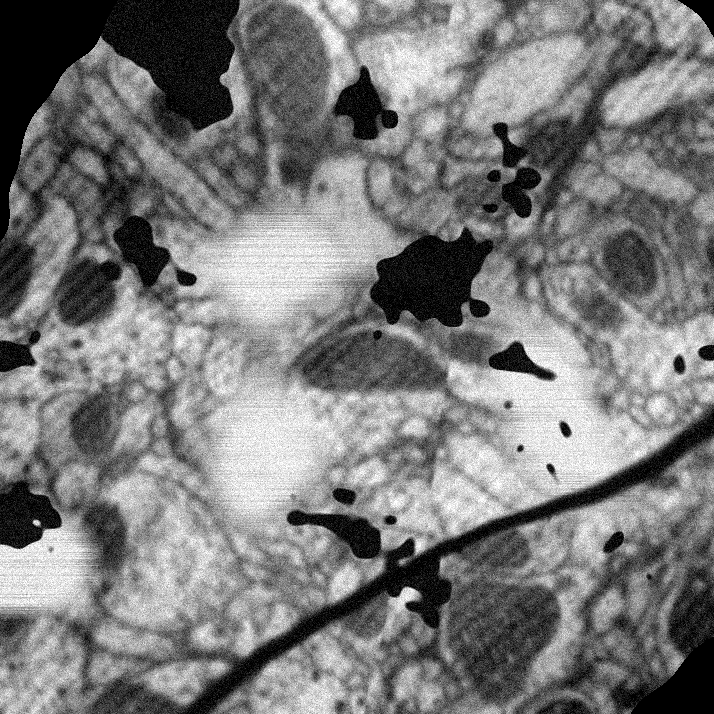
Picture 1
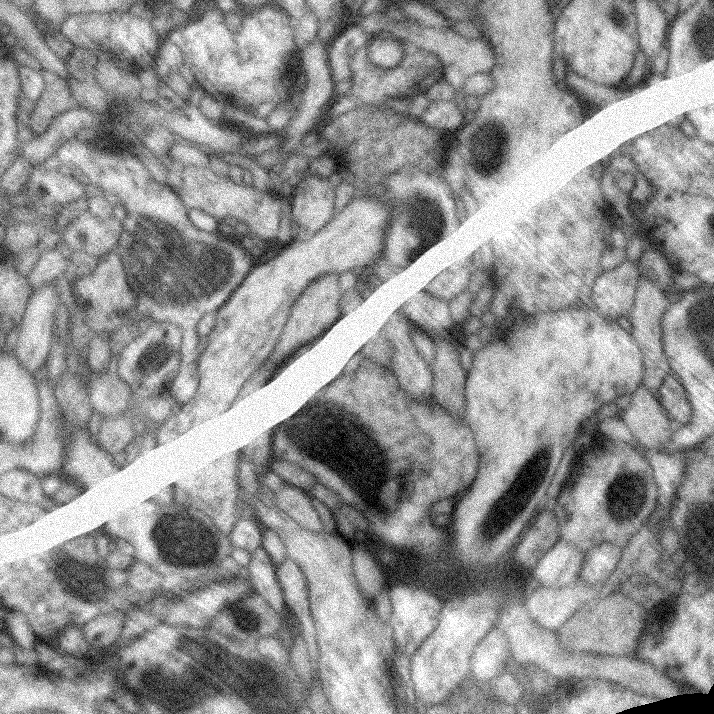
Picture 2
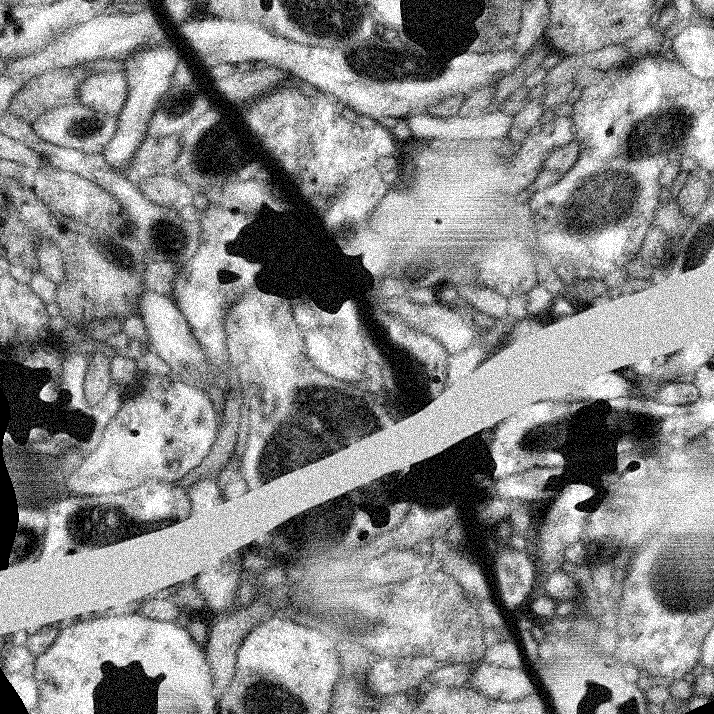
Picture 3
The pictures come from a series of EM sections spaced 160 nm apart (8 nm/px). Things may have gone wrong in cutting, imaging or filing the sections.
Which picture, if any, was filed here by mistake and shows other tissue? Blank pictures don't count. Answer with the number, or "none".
none

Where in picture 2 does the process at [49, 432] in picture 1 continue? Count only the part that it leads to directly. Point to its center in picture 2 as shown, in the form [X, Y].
[612, 626]

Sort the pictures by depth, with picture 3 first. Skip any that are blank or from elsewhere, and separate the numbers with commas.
3, 2, 1

